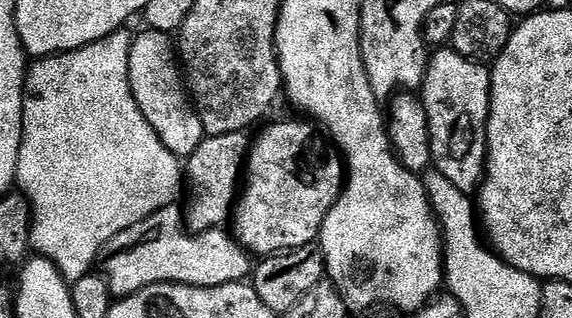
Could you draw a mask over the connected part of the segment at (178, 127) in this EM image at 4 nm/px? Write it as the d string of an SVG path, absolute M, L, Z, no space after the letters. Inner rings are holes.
M146 29L145 34L137 34L129 53L129 87L133 99L139 104L139 112L155 128L159 140L177 158L188 160L205 139L203 124L199 120L193 103L187 93L178 59L175 57L175 46L170 35L160 34L157 30Z

